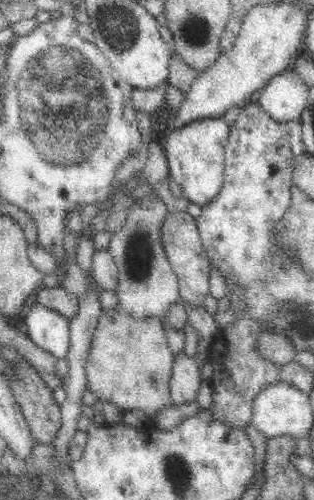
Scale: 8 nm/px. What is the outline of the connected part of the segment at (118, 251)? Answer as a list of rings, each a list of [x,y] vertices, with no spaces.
[[[152,192],[135,202],[125,224],[112,233],[108,249],[118,270],[114,292],[119,308],[133,318],[162,316],[173,302],[180,302],[177,277],[161,247],[161,222],[167,214],[166,204]]]

